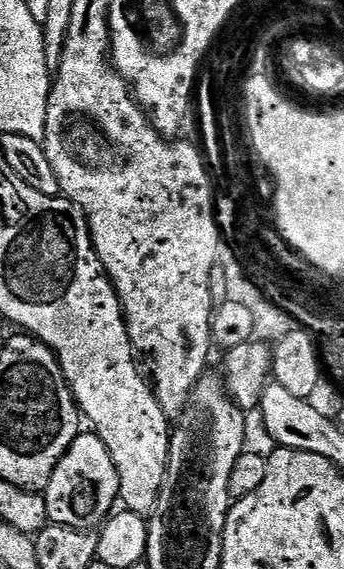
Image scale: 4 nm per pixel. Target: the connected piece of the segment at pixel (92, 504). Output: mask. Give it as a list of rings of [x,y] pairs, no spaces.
[[[79,434],[75,438],[75,442],[69,447],[59,466],[55,466],[51,474],[51,482],[45,487],[43,495],[47,502],[47,514],[52,523],[61,524],[65,528],[93,530],[104,524],[114,511],[119,500],[119,478],[115,470],[115,462],[111,462],[111,454],[107,454],[107,446],[103,446],[103,442],[95,434],[85,435]]]

